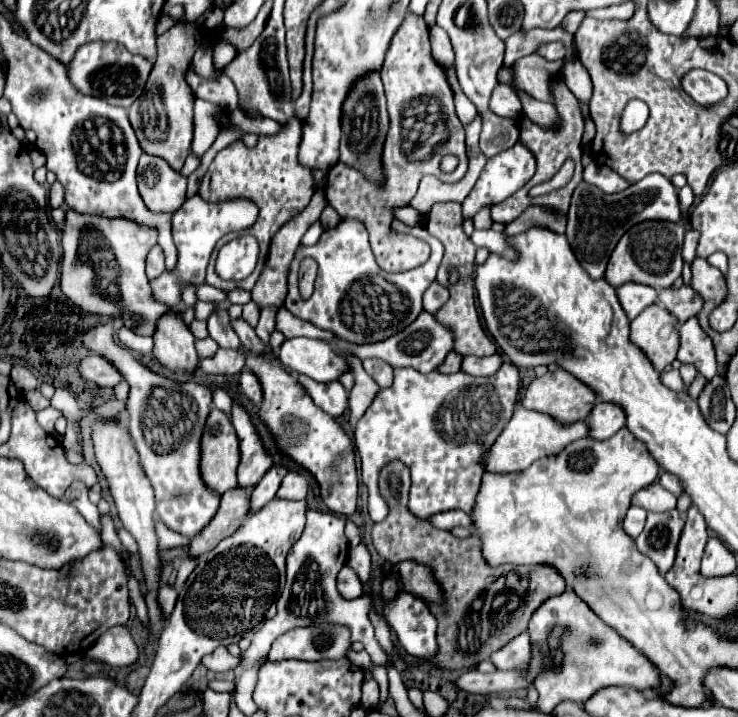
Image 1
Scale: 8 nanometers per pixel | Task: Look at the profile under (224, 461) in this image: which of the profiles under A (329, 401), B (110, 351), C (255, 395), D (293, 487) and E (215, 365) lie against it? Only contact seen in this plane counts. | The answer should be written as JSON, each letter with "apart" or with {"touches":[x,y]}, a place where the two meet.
{"A":"apart","B":{"touches":[199,458]},"C":"apart","D":"apart","E":"apart"}

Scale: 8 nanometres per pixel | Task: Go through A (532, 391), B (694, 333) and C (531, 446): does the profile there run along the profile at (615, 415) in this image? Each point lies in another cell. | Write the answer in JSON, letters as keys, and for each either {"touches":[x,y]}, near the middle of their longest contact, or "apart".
{"A":{"touches":[591,409]},"B":"apart","C":{"touches":[587,427]}}

